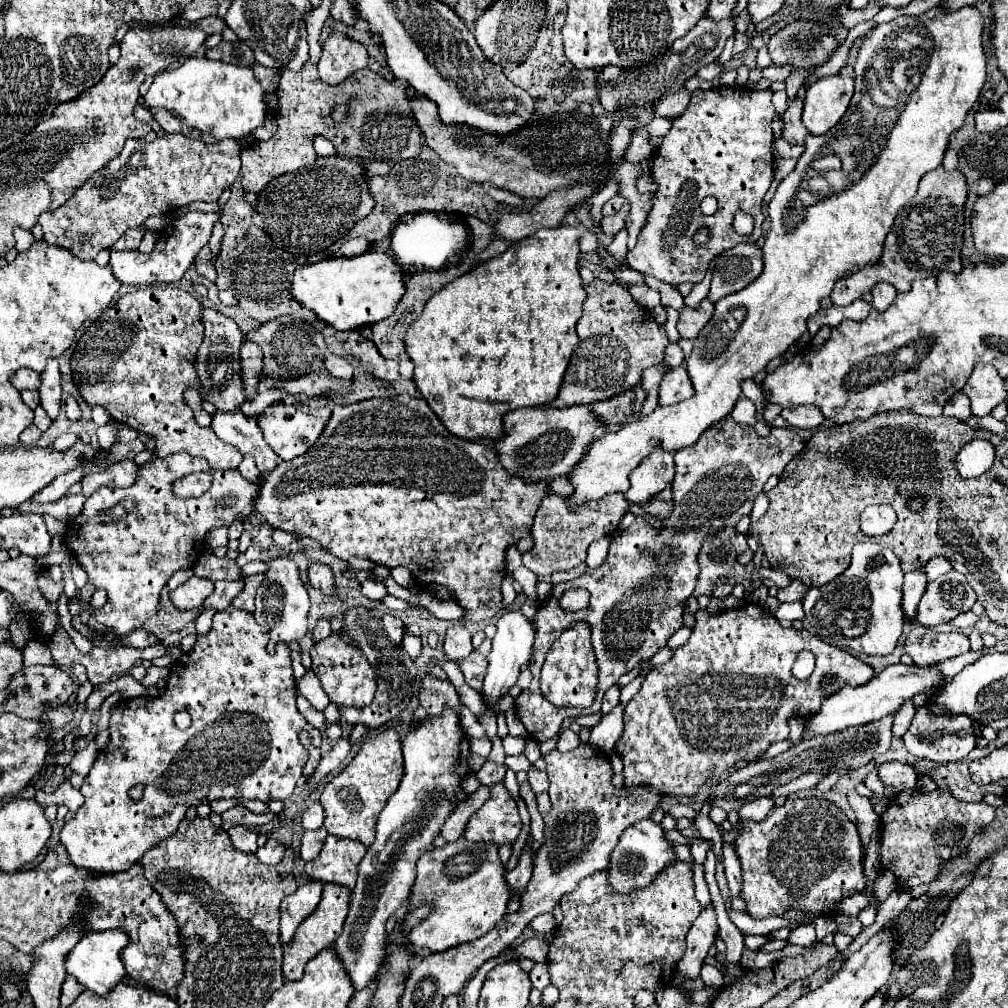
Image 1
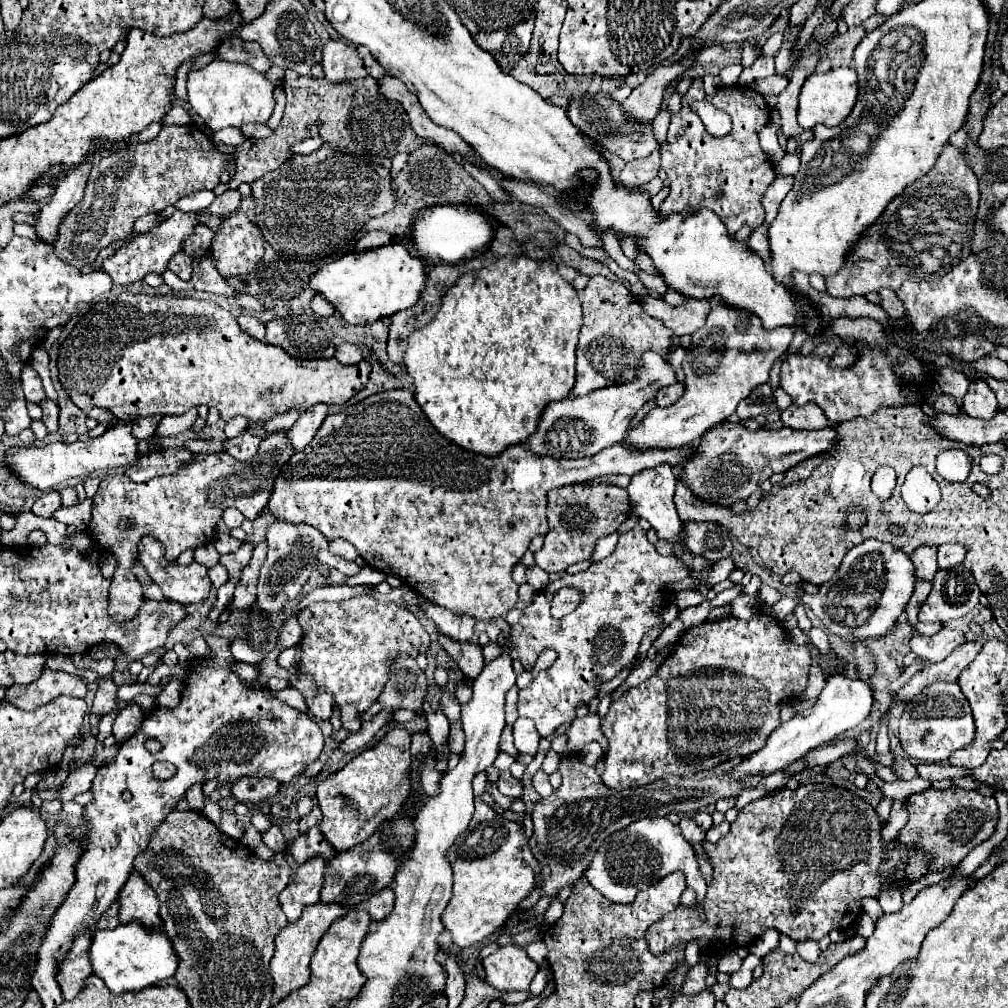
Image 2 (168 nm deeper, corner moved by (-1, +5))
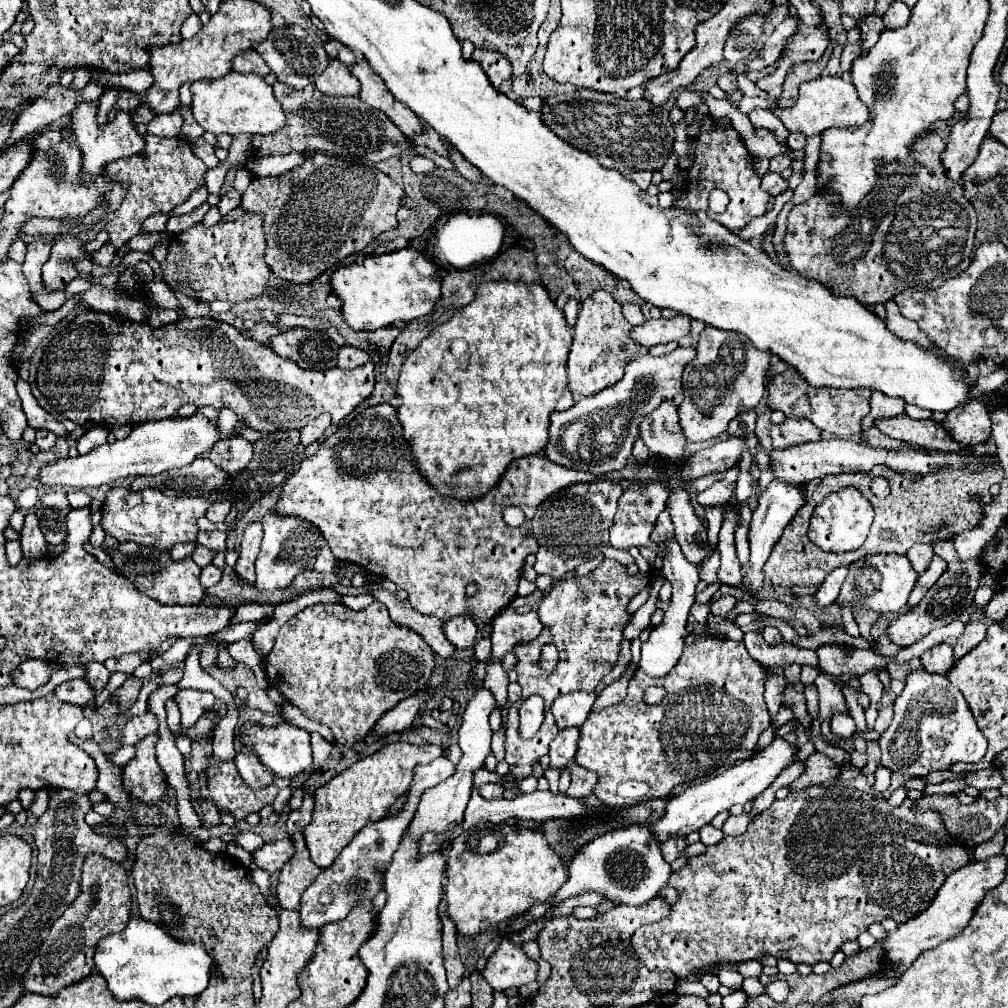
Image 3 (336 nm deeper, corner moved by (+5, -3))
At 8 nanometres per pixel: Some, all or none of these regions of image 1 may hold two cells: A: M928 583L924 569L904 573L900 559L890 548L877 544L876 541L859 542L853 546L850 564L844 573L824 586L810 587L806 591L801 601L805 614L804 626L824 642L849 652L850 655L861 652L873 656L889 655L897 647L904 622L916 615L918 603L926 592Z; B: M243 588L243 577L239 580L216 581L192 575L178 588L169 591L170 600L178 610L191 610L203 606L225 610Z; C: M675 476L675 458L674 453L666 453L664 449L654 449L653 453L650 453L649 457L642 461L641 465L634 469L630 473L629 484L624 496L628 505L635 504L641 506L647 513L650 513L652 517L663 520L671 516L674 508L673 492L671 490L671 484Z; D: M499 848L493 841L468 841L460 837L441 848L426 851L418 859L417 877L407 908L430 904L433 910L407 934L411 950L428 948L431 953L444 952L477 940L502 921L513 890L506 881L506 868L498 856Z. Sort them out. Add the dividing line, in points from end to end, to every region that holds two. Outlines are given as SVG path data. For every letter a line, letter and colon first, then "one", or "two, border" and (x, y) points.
A: two, border (905, 573), (902, 584), (901, 606), (908, 617)
B: two, border (213, 582), (213, 590), (202, 602), (203, 605)
C: two, border (670, 487), (666, 487), (649, 502), (641, 506)
D: one

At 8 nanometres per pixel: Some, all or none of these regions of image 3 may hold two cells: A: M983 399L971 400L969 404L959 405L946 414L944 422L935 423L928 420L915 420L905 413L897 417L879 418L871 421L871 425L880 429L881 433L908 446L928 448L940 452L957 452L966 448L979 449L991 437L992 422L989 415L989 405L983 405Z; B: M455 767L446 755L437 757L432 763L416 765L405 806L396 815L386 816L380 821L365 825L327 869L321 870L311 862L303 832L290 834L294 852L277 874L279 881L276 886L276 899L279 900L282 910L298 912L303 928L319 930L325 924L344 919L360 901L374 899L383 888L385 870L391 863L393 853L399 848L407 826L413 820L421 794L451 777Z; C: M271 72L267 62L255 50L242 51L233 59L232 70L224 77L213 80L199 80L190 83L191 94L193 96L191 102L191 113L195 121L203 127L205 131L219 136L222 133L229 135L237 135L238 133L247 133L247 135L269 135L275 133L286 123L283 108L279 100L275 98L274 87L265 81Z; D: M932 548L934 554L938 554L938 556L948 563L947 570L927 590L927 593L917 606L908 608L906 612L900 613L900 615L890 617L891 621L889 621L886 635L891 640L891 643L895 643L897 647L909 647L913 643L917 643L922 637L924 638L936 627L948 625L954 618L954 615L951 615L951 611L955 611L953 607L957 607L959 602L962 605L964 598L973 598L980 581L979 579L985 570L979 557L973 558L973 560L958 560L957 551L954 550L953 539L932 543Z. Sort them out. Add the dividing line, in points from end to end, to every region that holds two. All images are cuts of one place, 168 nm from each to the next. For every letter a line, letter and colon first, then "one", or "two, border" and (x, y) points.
A: two, border (941, 424), (955, 440), (966, 447)
B: two, border (322, 870), (302, 892), (298, 911)
C: two, border (232, 70), (243, 73), (255, 73), (263, 77)
D: one

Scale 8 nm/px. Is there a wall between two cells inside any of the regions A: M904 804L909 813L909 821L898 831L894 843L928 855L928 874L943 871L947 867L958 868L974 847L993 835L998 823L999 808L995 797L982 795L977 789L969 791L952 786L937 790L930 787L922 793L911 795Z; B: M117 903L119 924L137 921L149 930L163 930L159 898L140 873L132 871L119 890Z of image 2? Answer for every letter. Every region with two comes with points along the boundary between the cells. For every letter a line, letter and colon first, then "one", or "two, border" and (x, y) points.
A: one
B: one

